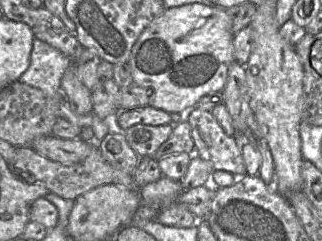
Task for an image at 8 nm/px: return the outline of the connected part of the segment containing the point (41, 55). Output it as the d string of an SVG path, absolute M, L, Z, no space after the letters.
M35 38L30 65L18 80L52 96L61 93L61 79L72 64L61 51Z

